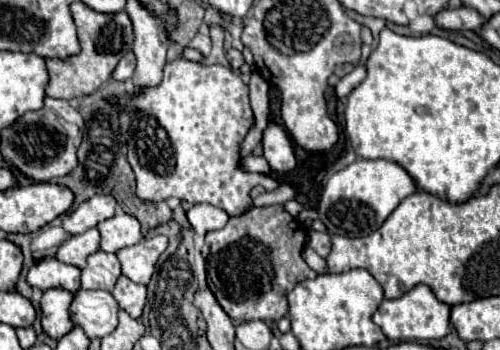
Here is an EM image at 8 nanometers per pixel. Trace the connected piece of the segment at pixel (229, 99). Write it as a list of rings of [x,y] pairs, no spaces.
[[[176,59],[166,63],[164,79],[158,87],[146,89],[132,97],[130,105],[122,105],[118,99],[110,99],[110,103],[120,105],[120,133],[126,141],[128,161],[136,173],[136,195],[140,199],[166,201],[176,197],[180,201],[188,201],[190,205],[210,203],[234,217],[252,207],[252,187],[262,185],[266,191],[278,187],[274,177],[248,173],[240,165],[240,145],[254,125],[254,115],[248,101],[248,85],[230,67],[200,65],[188,59]]]

